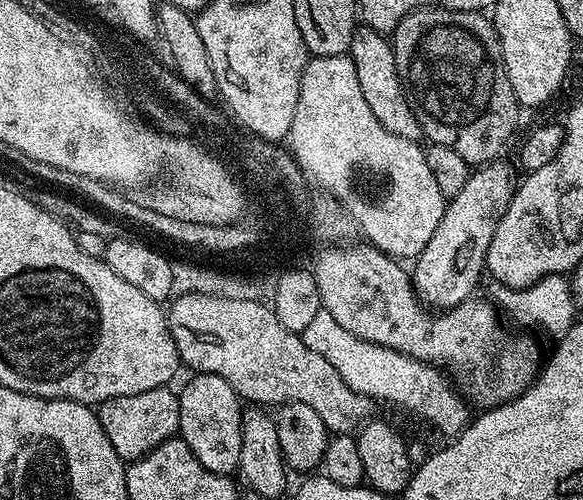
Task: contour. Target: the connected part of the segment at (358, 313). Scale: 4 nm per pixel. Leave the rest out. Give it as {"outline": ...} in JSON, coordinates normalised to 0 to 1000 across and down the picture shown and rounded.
{"outline":[[[568,490],[549,498],[537,532],[544,576],[549,578],[552,618],[561,620],[564,632],[571,632],[571,640],[578,640],[585,656],[592,656],[592,664],[605,664],[605,672],[619,680],[674,696],[703,716],[736,724],[741,732],[765,736],[768,742],[782,740],[787,746],[786,786],[810,814],[840,816],[877,804],[899,788],[925,754],[928,716],[925,724],[923,688],[914,678],[902,676],[897,670],[902,666],[897,664],[870,668],[868,656],[856,646],[859,628],[847,602],[834,604],[832,598],[822,596],[823,592],[810,592],[774,620],[748,624],[720,604],[712,590],[707,550],[700,542],[696,548],[679,518],[657,508],[640,490],[609,490]]]}

